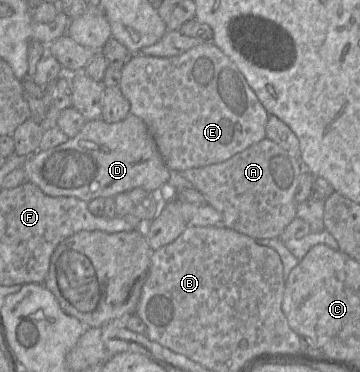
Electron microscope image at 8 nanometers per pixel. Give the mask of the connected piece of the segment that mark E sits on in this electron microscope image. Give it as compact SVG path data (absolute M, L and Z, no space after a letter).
M201 43L173 57L134 54L121 69L119 88L130 103L129 113L143 120L170 171L226 161L266 138L269 113L237 66L213 43Z

